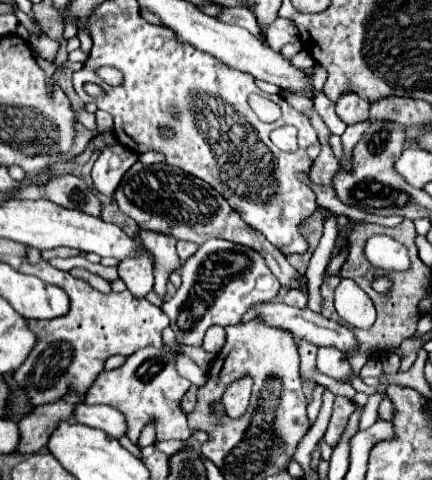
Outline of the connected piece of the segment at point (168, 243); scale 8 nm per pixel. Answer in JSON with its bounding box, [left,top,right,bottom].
[141,231,181,299]

